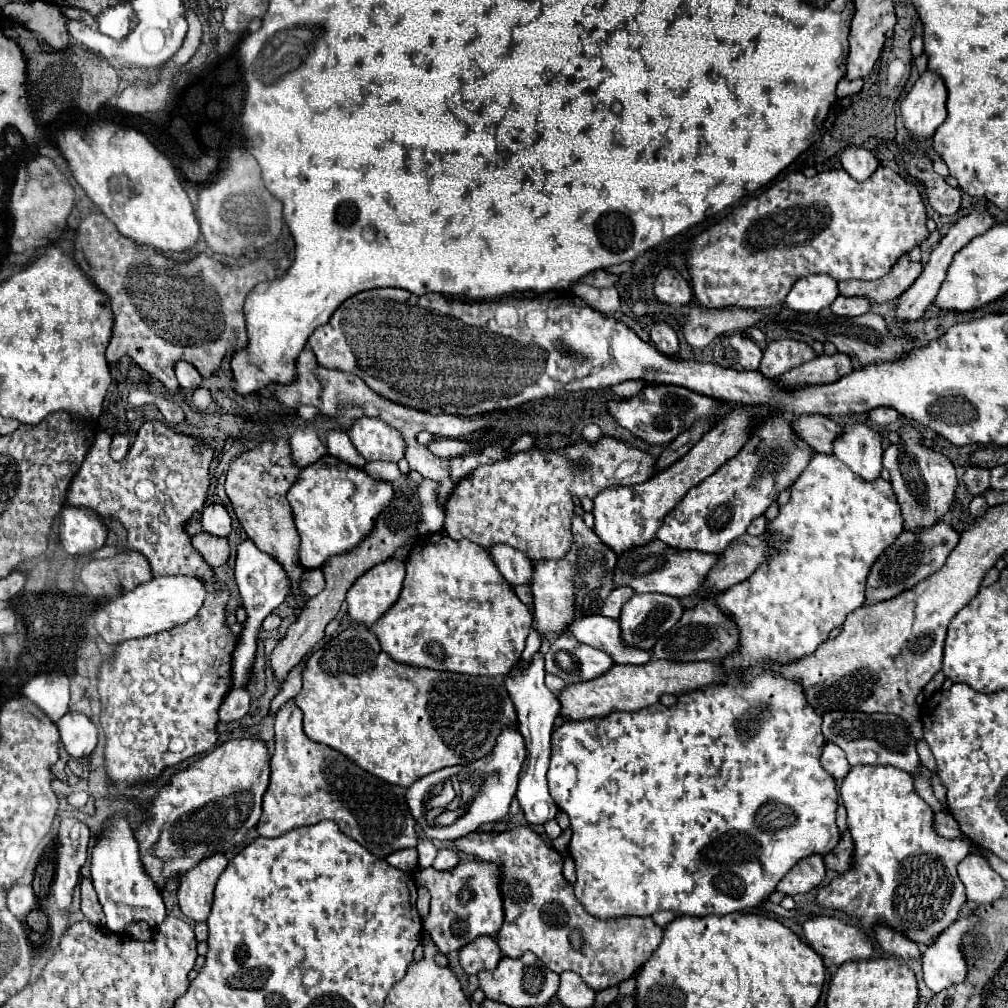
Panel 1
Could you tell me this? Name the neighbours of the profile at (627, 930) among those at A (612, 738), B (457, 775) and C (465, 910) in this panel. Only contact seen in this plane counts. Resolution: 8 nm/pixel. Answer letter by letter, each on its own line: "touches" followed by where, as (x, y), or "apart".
A: touches (601, 917)
B: touches (467, 835)
C: touches (498, 889)

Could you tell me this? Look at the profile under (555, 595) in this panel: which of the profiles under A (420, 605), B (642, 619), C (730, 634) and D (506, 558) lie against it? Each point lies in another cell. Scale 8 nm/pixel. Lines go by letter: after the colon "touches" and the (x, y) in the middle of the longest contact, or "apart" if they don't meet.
A: touches (533, 616)
B: apart
C: apart
D: touches (531, 572)

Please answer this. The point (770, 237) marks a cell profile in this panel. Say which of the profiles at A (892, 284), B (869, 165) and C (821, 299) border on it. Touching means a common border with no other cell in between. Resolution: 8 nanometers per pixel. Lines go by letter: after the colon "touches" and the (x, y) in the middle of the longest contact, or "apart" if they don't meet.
A: touches (874, 279)
B: touches (854, 178)
C: touches (807, 275)

